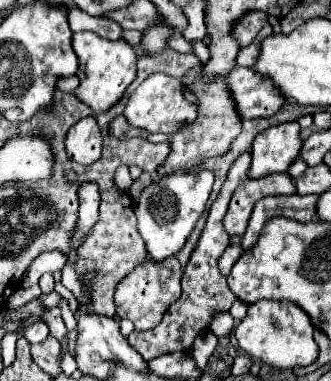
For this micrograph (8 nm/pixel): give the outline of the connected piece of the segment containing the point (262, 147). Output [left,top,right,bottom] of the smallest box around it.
[248,122,302,178]

